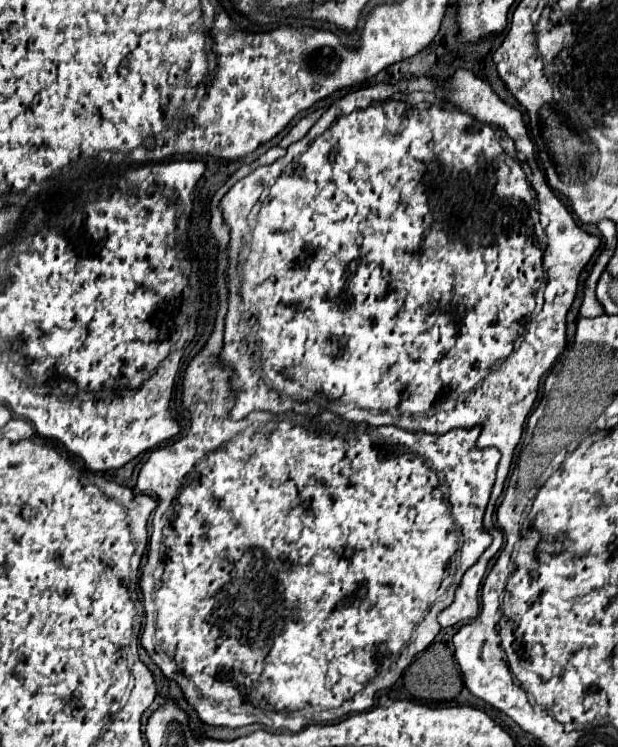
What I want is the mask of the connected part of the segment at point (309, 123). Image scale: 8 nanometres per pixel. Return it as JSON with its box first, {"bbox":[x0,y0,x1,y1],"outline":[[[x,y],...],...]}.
{"bbox":[280,108,322,148],"outline":[[[318,108],[318,110],[314,110],[314,112],[310,112],[310,114],[306,114],[304,118],[300,118],[292,128],[290,128],[290,132],[280,140],[280,146],[282,148],[288,148],[292,142],[296,142],[296,140],[300,140],[300,138],[304,138],[306,134],[308,134],[308,130],[318,122],[318,118],[322,116],[322,108]]]}

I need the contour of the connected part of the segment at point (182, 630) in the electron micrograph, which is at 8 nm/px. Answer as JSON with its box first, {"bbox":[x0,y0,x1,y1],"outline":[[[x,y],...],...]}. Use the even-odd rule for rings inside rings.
{"bbox":[136,332,500,730],"outline":[[[214,332],[208,338],[208,342],[204,344],[204,348],[200,350],[200,354],[196,354],[194,360],[186,368],[184,388],[182,388],[182,404],[184,404],[184,408],[192,416],[190,432],[182,440],[178,440],[178,444],[170,444],[168,448],[154,450],[150,454],[150,458],[146,460],[146,464],[142,466],[140,476],[138,476],[138,484],[136,484],[138,490],[144,492],[144,494],[146,492],[154,494],[160,500],[160,504],[170,504],[176,498],[174,504],[170,504],[170,512],[166,512],[166,520],[162,520],[162,544],[150,544],[148,562],[146,562],[146,568],[144,568],[144,576],[140,580],[144,618],[146,618],[144,630],[142,630],[142,646],[146,648],[150,658],[160,666],[164,676],[168,676],[168,678],[178,682],[178,672],[182,672],[202,692],[202,694],[198,694],[198,692],[194,692],[194,694],[192,692],[184,692],[184,696],[196,708],[198,718],[204,724],[228,726],[228,728],[248,726],[252,722],[260,722],[260,712],[238,712],[238,710],[254,710],[254,708],[256,710],[264,710],[264,712],[272,710],[272,708],[276,712],[284,712],[284,710],[286,712],[302,712],[302,714],[314,714],[316,712],[312,716],[312,720],[294,718],[294,716],[284,712],[282,726],[286,726],[288,730],[298,730],[302,724],[332,722],[332,720],[338,720],[338,718],[342,718],[346,714],[352,714],[352,712],[364,712],[364,710],[368,710],[372,706],[374,692],[380,690],[380,688],[390,686],[386,682],[372,680],[380,672],[382,664],[388,662],[388,666],[390,666],[390,664],[394,664],[398,660],[392,666],[390,672],[402,672],[410,664],[414,654],[424,650],[434,640],[434,636],[438,634],[440,624],[436,620],[436,614],[442,608],[446,608],[446,604],[450,604],[452,598],[440,600],[436,604],[432,604],[432,602],[438,600],[438,596],[440,596],[438,590],[440,590],[440,584],[444,580],[444,572],[446,572],[446,568],[450,564],[450,558],[458,550],[458,530],[460,530],[460,544],[462,544],[462,548],[460,548],[460,566],[456,570],[456,584],[458,584],[458,578],[470,566],[474,566],[478,562],[478,558],[484,554],[484,550],[492,544],[490,534],[486,534],[486,530],[482,526],[482,516],[484,516],[486,504],[488,504],[490,494],[492,494],[494,476],[496,476],[496,464],[500,460],[500,452],[496,448],[484,448],[484,450],[476,448],[476,438],[478,438],[478,432],[480,432],[478,428],[474,428],[474,430],[456,428],[456,430],[450,430],[450,432],[446,432],[442,436],[414,434],[414,448],[406,448],[404,444],[400,444],[398,432],[396,434],[394,432],[374,432],[374,426],[354,424],[354,422],[342,420],[340,416],[336,416],[332,412],[324,412],[324,414],[320,414],[316,418],[308,418],[308,416],[294,414],[294,412],[268,414],[268,412],[254,411],[244,420],[240,420],[240,422],[226,420],[226,408],[230,408],[232,396],[230,396],[230,382],[228,382],[230,372],[226,372],[220,364],[216,364],[216,356],[220,352],[220,346],[222,346],[222,334]],[[438,474],[444,478],[444,484],[448,484],[448,502],[450,502],[450,508],[446,504],[446,498],[442,496],[442,492],[446,492],[446,488],[442,488],[442,484],[438,484]],[[420,620],[422,620],[422,624],[420,624],[420,636],[416,636],[416,640],[410,646],[406,646],[412,640],[414,628],[418,626]]]}

